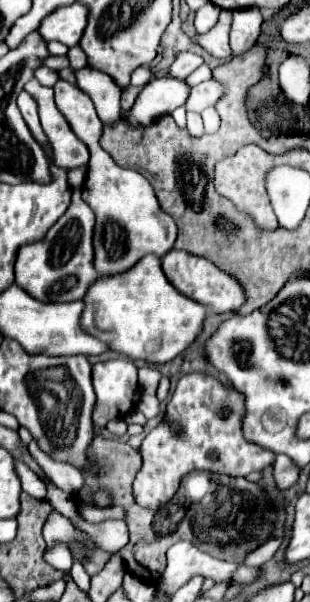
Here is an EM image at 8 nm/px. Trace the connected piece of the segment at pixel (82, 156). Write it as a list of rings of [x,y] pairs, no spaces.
[[[33,78],[24,86],[24,90],[32,94],[38,104],[38,116],[40,116],[44,134],[50,140],[54,164],[68,168],[68,170],[86,164],[90,157],[88,148],[84,142],[76,138],[64,114],[56,110],[53,88],[43,86]]]

